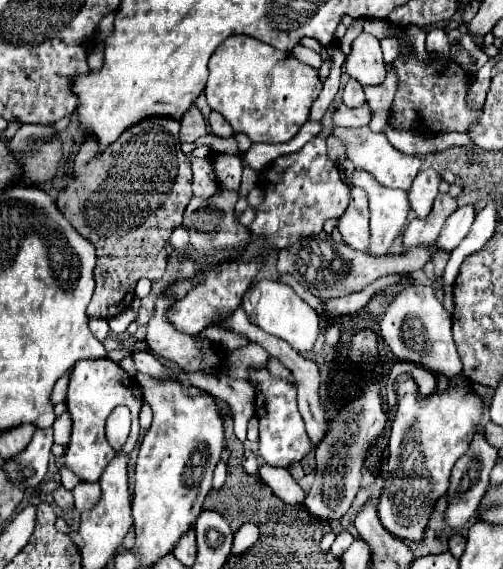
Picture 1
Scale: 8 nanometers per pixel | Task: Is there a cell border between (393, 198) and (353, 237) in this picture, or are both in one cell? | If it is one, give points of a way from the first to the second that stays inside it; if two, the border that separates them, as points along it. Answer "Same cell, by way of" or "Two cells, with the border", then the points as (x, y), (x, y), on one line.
Two cells, with the border (353, 186), (362, 187), (368, 193), (370, 207), (370, 239), (368, 242), (367, 252)

